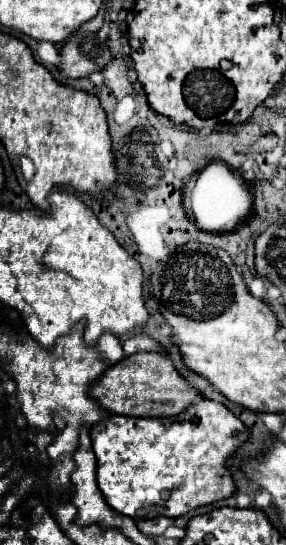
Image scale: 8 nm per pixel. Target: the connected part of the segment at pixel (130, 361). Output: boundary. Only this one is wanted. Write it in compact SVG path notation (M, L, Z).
M135 353L123 357L97 385L97 399L113 415L131 415L131 417L175 417L183 413L199 397L199 391L191 387L185 377L175 369L169 357L161 353Z

